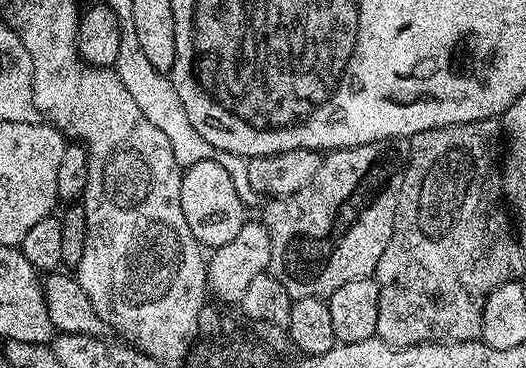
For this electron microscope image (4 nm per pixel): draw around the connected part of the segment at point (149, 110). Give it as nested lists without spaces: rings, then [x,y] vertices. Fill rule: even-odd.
[[[122,19],[119,23],[119,59],[115,66],[115,72],[119,79],[123,79],[123,87],[127,87],[131,99],[135,99],[135,107],[167,135],[167,143],[171,143],[171,151],[175,151],[175,163],[179,167],[188,167],[195,163],[201,163],[203,160],[218,161],[224,171],[230,175],[234,183],[235,191],[238,192],[239,199],[246,207],[252,207],[256,201],[259,201],[259,194],[247,176],[246,158],[236,157],[230,153],[218,153],[195,127],[191,127],[191,119],[187,119],[187,111],[183,111],[183,103],[179,103],[179,95],[175,95],[175,87],[172,80],[166,74],[155,71],[151,67],[149,60],[143,55],[143,47],[139,47],[139,35],[135,35],[135,23],[131,19]]]

